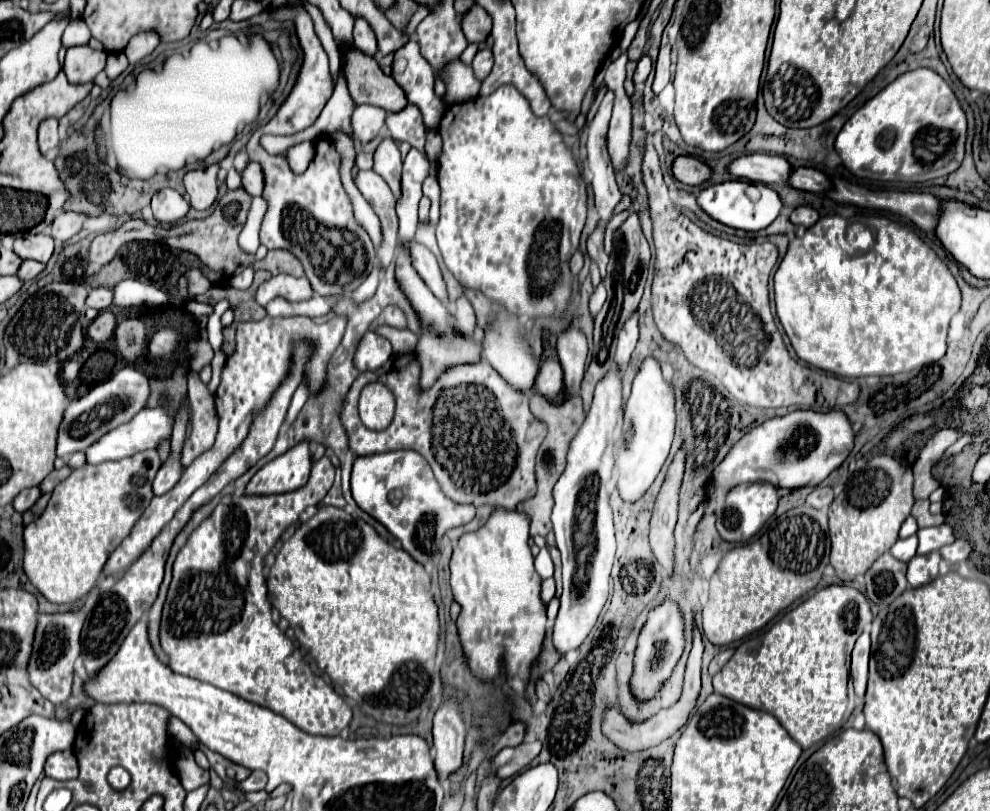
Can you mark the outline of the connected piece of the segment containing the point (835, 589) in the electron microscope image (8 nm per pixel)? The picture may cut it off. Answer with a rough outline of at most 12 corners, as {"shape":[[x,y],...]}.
{"shape":[[822,588],[744,640],[714,692],[810,748],[852,714],[864,594]]}

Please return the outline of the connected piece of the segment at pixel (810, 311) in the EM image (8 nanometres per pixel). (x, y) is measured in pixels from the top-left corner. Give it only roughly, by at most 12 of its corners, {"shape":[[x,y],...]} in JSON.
{"shape":[[820,218],[774,274],[800,360],[946,354],[960,288],[906,226]]}

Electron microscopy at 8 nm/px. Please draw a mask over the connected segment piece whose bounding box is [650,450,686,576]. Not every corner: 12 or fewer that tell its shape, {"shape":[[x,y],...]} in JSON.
{"shape":[[682,450],[670,464],[650,520],[650,546],[674,574],[674,524],[684,474]]}

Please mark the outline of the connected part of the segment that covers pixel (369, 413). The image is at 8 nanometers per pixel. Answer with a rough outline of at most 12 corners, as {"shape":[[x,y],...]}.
{"shape":[[368,384],[359,399],[362,424],[383,430],[394,416],[394,396]]}

